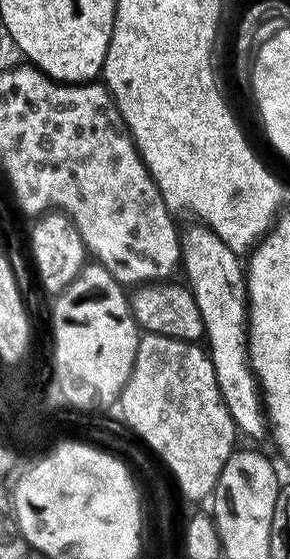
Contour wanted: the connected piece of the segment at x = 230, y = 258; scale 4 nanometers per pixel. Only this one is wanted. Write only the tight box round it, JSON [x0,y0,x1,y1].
[180,226,266,437]

